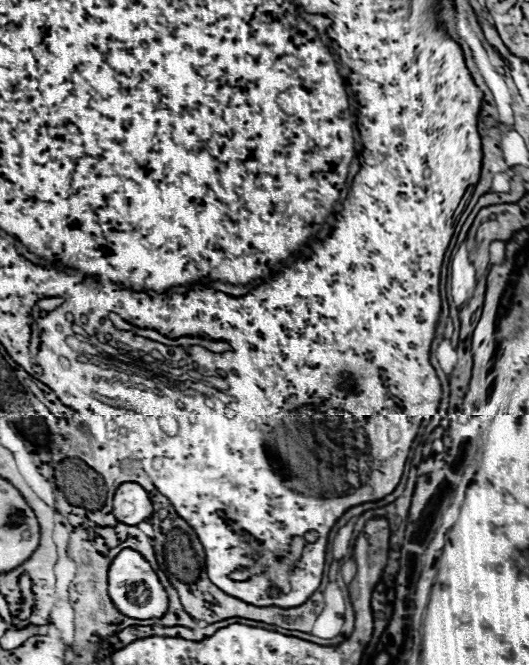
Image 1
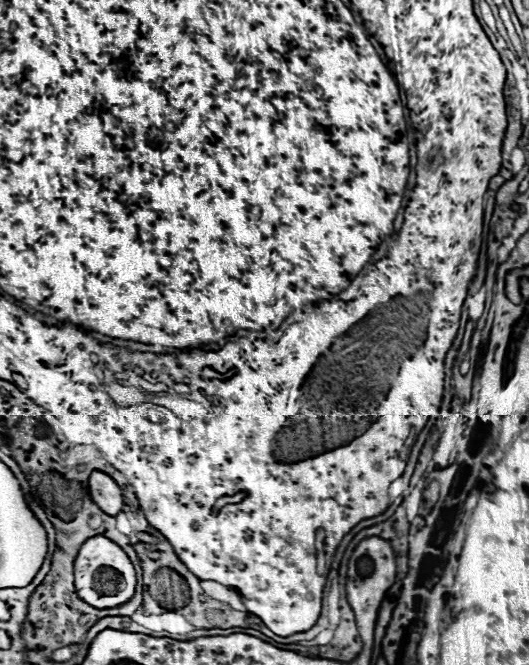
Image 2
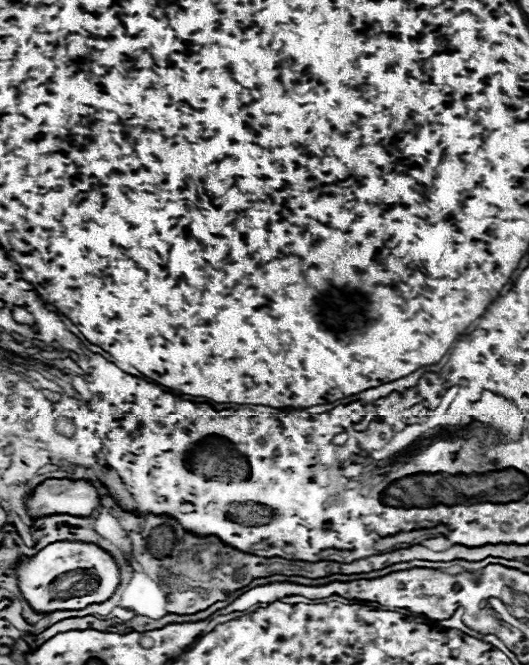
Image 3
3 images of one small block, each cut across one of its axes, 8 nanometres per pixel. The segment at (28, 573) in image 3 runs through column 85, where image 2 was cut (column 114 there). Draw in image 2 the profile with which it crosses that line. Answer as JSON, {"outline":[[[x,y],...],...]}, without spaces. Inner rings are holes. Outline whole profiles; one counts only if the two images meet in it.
{"outline":[[[94,536],[82,544],[82,548],[76,556],[74,576],[76,576],[78,596],[94,608],[122,606],[122,604],[130,602],[130,598],[136,592],[136,570],[130,562],[128,554],[118,544],[114,544],[112,540],[108,540],[104,536]]]}

